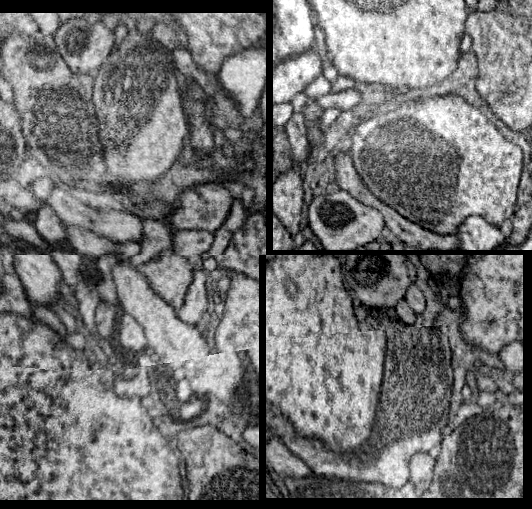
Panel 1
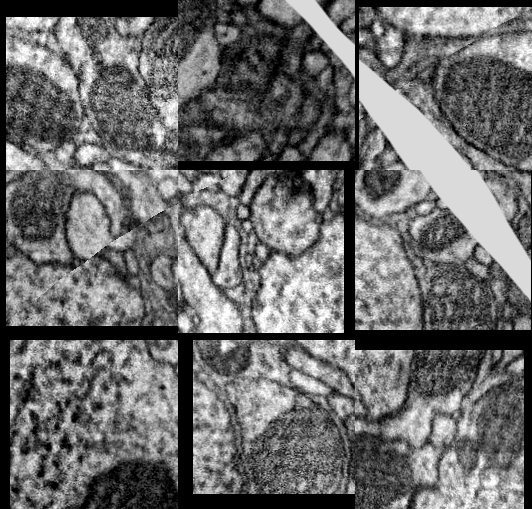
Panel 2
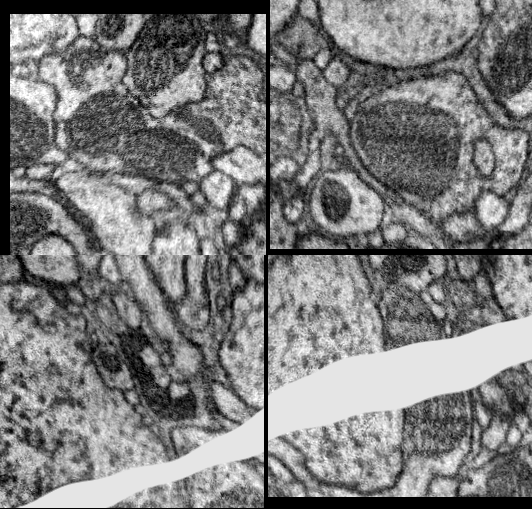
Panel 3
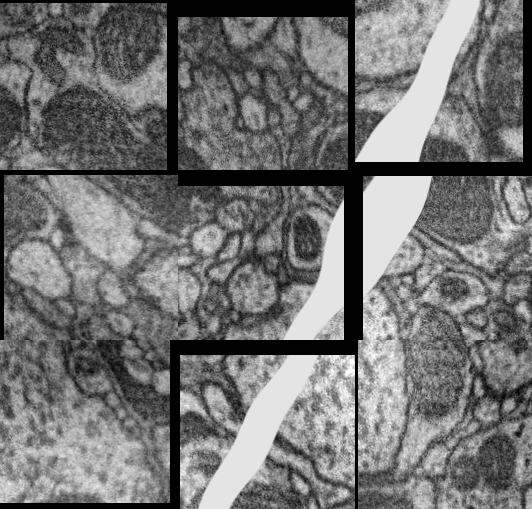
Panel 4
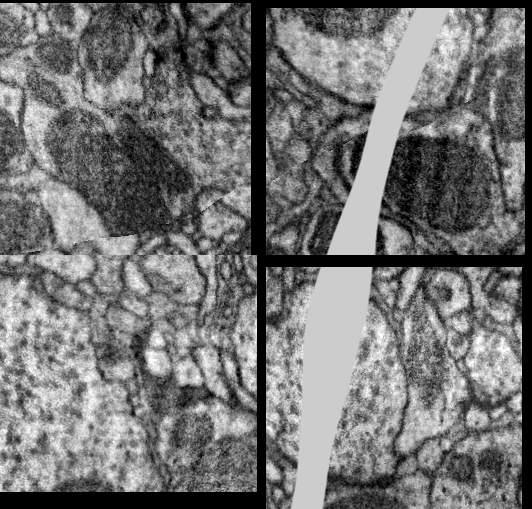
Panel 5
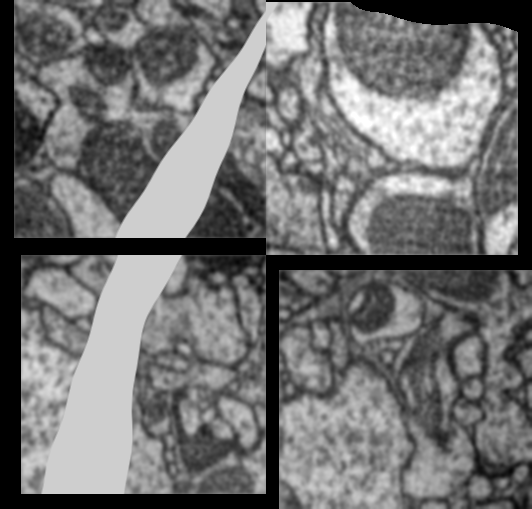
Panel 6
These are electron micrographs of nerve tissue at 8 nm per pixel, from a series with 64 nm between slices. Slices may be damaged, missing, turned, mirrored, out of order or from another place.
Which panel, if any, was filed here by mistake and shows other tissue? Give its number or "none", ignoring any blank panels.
none

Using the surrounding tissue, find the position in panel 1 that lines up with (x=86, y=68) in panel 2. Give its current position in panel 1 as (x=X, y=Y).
(x=34, y=102)

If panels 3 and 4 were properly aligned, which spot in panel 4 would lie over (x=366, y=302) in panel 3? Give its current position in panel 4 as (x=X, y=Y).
(x=393, y=338)

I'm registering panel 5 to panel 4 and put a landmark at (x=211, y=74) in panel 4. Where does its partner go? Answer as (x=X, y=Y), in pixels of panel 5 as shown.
(x=174, y=64)

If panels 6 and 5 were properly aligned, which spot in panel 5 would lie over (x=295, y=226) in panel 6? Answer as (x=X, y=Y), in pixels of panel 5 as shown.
(x=235, y=169)

